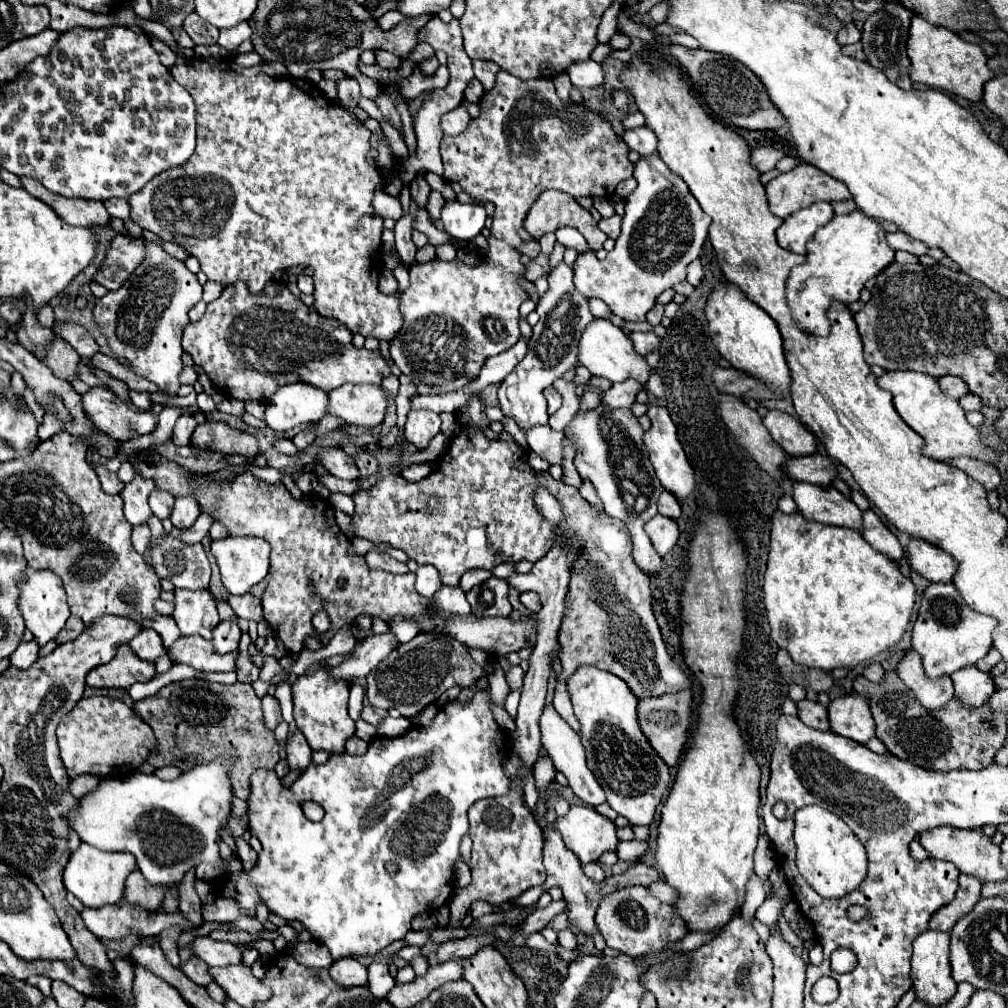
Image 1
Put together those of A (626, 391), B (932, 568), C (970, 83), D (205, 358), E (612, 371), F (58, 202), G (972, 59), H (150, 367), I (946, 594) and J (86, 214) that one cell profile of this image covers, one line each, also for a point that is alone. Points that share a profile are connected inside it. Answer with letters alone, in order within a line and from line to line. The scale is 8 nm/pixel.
A
B
C G
D
E
F J
H
I

